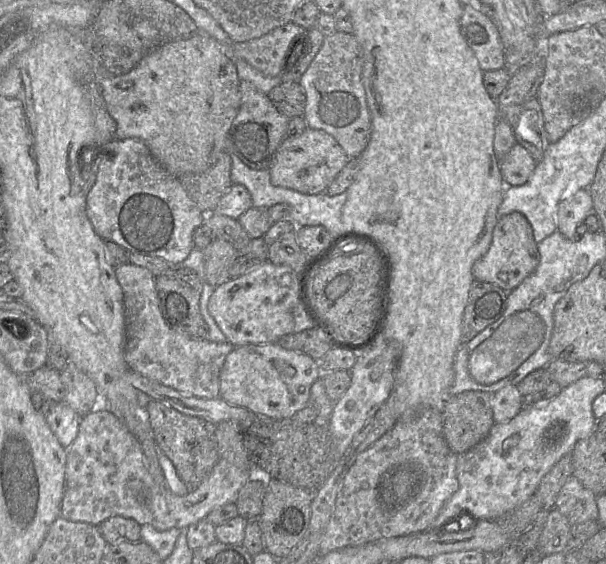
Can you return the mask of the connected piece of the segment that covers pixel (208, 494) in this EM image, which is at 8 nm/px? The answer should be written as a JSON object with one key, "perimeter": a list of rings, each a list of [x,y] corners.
{"perimeter":[[[98,390],[97,406],[81,417],[77,436],[66,448],[65,492],[60,515],[66,520],[98,526],[112,516],[122,516],[135,520],[139,525],[149,524],[157,530],[186,529],[205,519],[215,508],[235,503],[241,488],[250,479],[262,475],[257,465],[250,463],[246,467],[238,467],[226,459],[219,459],[210,475],[196,489],[183,496],[175,495],[168,489],[166,482],[158,484],[153,479],[145,465],[145,456],[137,438],[116,415],[106,409],[105,397]]]}

